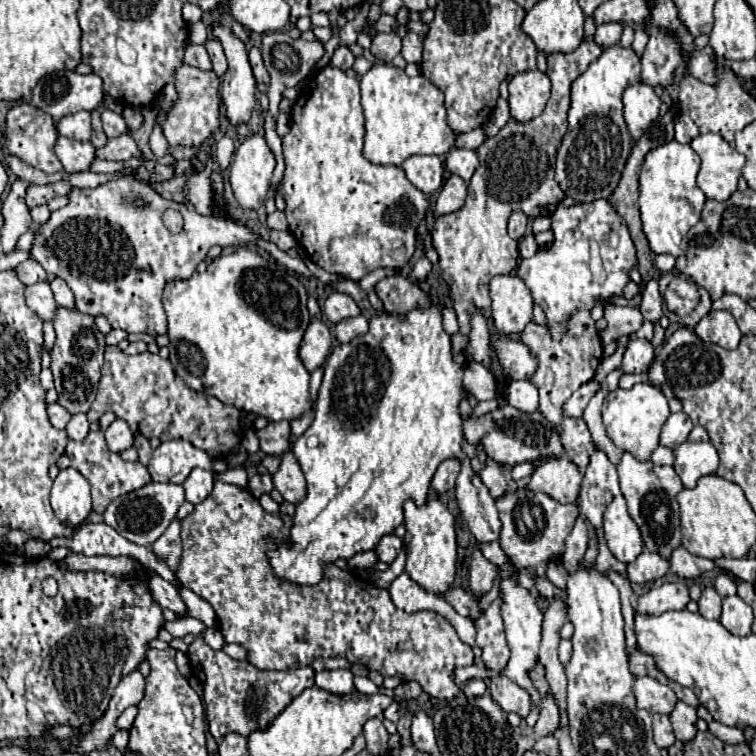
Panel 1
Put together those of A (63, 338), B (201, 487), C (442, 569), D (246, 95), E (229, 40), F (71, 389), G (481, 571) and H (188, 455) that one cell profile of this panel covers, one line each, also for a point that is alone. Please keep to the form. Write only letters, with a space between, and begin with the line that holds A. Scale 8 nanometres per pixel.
A F
B
C
D E
G
H

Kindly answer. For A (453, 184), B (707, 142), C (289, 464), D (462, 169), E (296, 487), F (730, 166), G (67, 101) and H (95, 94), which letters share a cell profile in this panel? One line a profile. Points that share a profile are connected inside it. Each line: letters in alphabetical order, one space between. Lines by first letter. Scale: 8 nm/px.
A
B F
C E
D
G H

